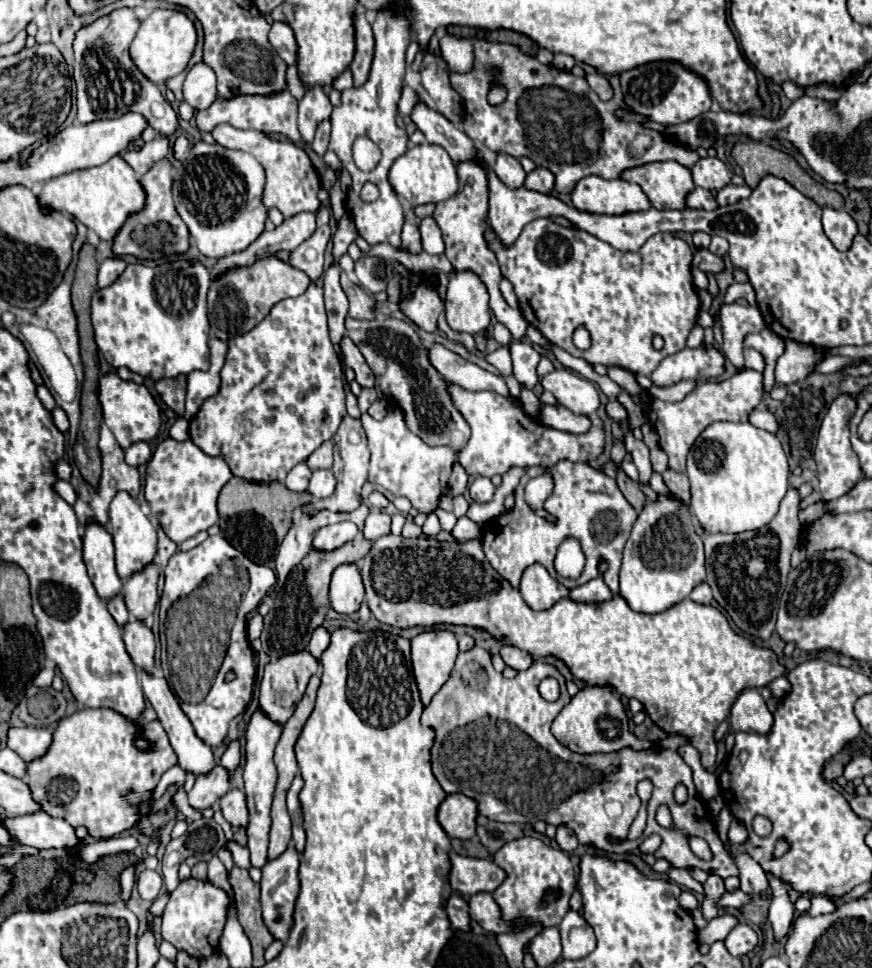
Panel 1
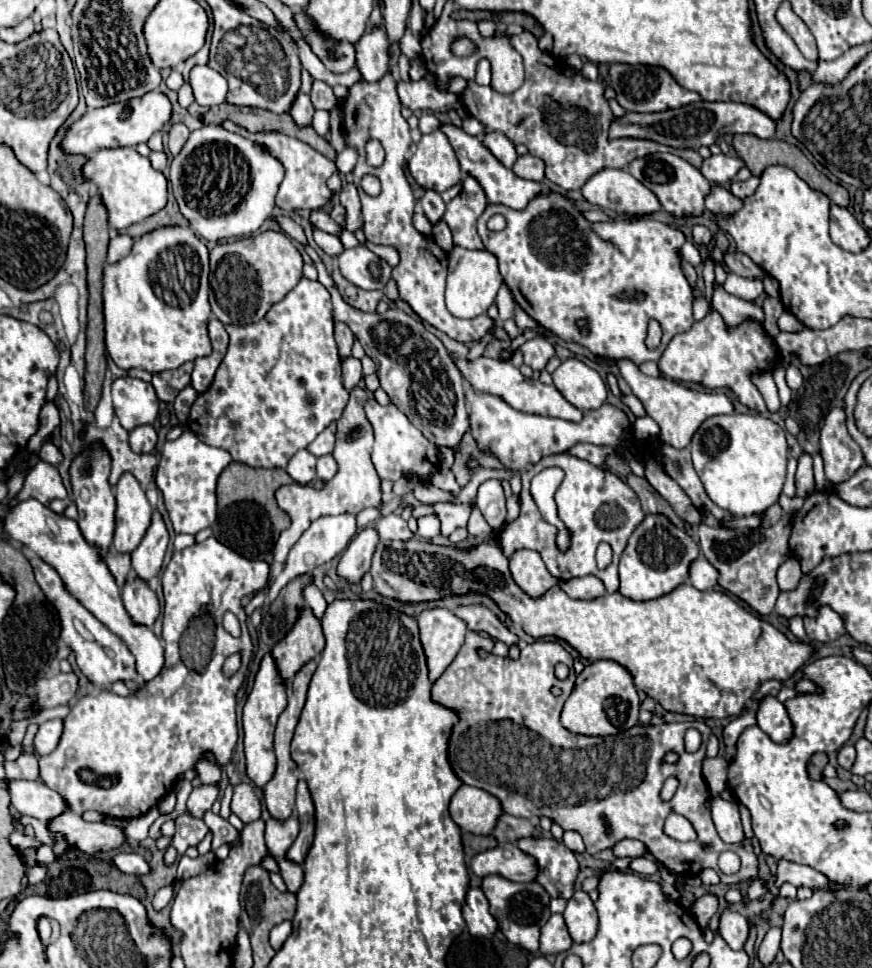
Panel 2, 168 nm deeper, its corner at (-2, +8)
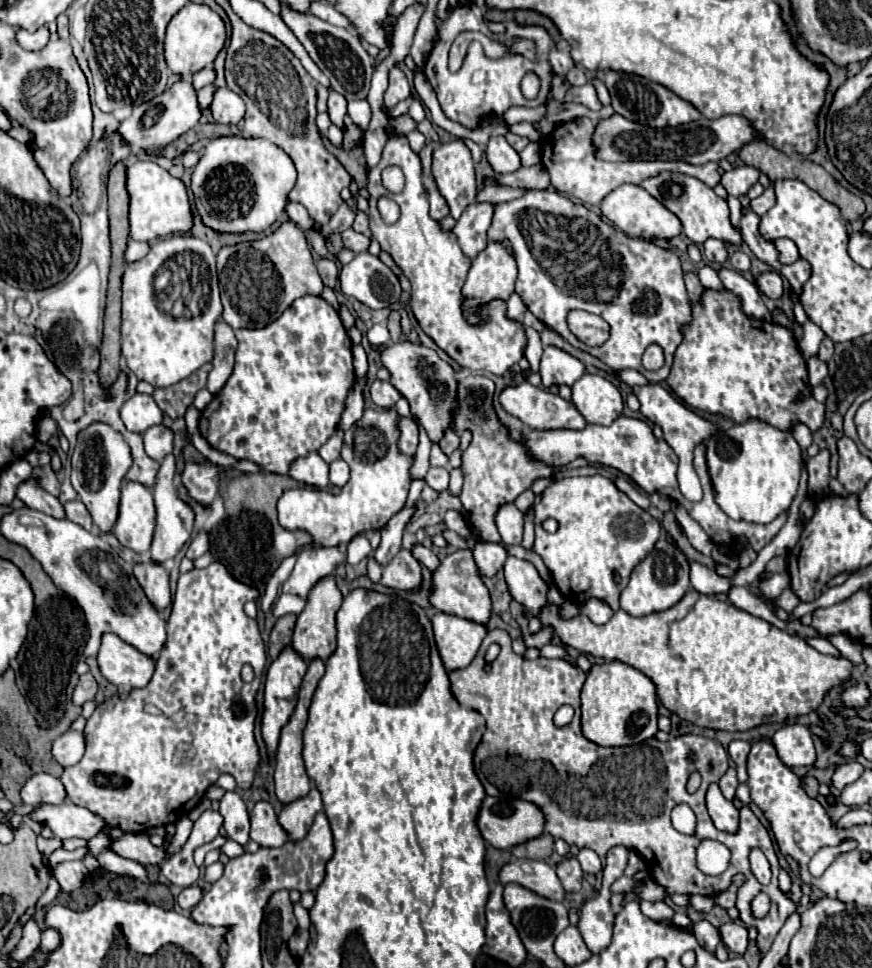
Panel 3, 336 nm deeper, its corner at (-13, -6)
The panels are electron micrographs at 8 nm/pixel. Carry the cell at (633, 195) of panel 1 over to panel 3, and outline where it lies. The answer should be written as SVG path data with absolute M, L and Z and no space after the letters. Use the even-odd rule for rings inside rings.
M622 184L620 188L612 190L602 200L600 210L616 228L620 228L622 232L626 232L632 238L636 238L636 236L642 236L644 240L650 240L654 236L674 238L682 232L680 220L668 208L664 208L656 198L652 198L644 188L640 188L636 184Z

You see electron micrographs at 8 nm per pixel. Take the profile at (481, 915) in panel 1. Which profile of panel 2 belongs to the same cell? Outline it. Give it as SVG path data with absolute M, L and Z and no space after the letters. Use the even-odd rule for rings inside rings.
M495 874L485 876L481 888L483 888L485 896L489 898L491 914L499 920L499 928L505 934L505 938L529 952L537 952L539 950L539 932L551 916L551 912L549 912L551 896L547 896L547 890L537 882L521 884L521 882L511 882L507 878L495 876ZM505 902L507 902L507 910L505 910Z

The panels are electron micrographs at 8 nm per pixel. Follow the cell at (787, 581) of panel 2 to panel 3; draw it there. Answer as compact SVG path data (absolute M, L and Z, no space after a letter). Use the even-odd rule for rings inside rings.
M786 588L786 590L778 596L778 606L780 606L780 608L784 608L786 612L792 612L800 602L802 602L802 600L794 594L794 590L792 590L792 588Z

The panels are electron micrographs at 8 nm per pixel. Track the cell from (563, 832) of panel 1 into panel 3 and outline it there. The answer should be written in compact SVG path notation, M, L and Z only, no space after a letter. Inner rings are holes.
M580 848L576 860L580 862L582 870L588 872L588 874L596 874L596 872L602 870L602 862L600 862L598 854L594 850L590 850L590 848Z

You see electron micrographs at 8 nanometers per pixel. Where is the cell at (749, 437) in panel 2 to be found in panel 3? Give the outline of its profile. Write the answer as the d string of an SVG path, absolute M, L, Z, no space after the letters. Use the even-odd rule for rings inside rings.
M758 420L710 436L706 442L706 462L716 504L734 520L754 524L772 522L778 514L788 510L798 492L802 472L800 454L800 446L790 432Z

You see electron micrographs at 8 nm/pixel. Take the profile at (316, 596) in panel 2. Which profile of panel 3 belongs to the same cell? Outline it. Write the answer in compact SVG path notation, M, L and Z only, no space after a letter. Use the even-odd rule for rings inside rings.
M280 594L276 604L272 606L272 612L276 618L284 616L284 614L294 614L294 608L304 608L306 606L306 598L294 596L294 594Z

